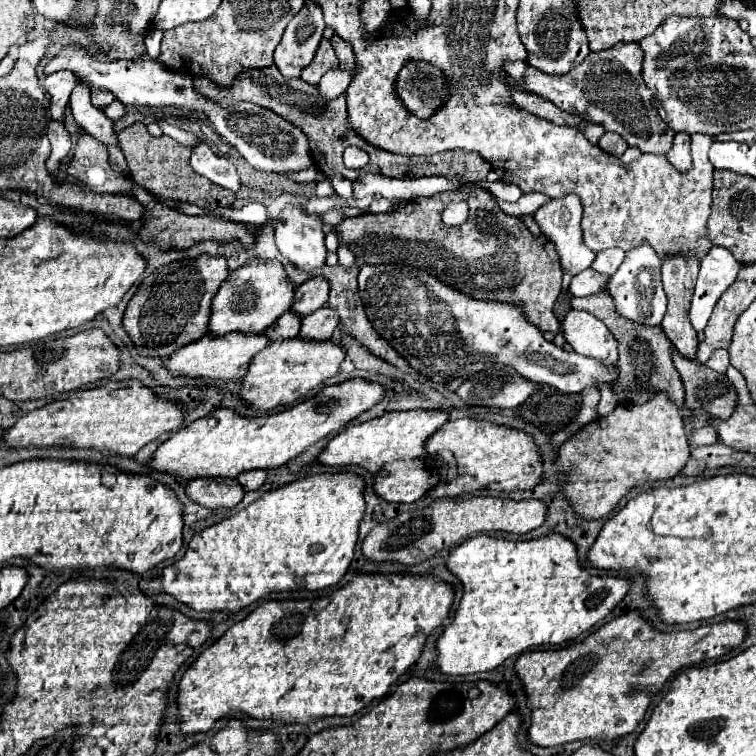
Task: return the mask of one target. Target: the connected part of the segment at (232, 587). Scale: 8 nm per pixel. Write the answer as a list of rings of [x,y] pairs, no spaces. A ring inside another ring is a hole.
[[[321,473],[307,475],[265,493],[259,501],[251,503],[237,515],[197,533],[183,559],[163,569],[163,591],[195,611],[239,613],[269,593],[295,589],[319,591],[337,585],[353,559],[359,521],[365,513],[363,489],[365,483],[355,473]]]

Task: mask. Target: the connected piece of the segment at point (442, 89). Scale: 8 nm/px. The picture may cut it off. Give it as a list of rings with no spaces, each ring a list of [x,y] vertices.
[[[423,61],[403,65],[395,79],[395,95],[419,119],[429,119],[449,97],[447,77],[439,67]]]

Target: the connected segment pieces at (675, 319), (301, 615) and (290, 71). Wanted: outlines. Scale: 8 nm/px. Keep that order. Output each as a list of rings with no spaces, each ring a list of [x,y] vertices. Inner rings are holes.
[[[669,257],[663,261],[663,289],[667,293],[669,305],[667,305],[667,313],[665,319],[661,323],[665,335],[671,339],[673,347],[683,355],[693,359],[695,357],[695,347],[697,347],[697,333],[689,323],[689,305],[691,305],[691,295],[695,289],[695,279],[699,273],[699,263],[695,263],[695,259],[681,259],[681,257]]]
[[[355,575],[345,587],[331,593],[331,601],[325,609],[313,611],[307,601],[265,601],[261,603],[247,619],[235,623],[221,639],[217,639],[211,647],[207,647],[183,673],[179,687],[177,687],[177,717],[181,723],[181,735],[193,737],[195,733],[205,733],[213,727],[217,719],[227,717],[229,713],[241,713],[253,719],[271,719],[279,727],[301,723],[311,725],[323,717],[351,717],[363,707],[367,707],[373,699],[379,699],[387,693],[387,689],[417,661],[425,639],[435,627],[441,627],[449,619],[449,609],[453,603],[453,587],[449,583],[439,581],[437,577],[423,577],[423,575]]]
[[[307,3],[287,25],[281,43],[275,49],[275,65],[283,77],[301,77],[303,67],[315,57],[325,29],[321,7]]]

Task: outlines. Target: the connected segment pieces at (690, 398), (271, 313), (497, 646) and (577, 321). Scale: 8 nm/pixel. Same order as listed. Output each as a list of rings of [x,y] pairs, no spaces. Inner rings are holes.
[[[673,351],[673,363],[685,387],[687,409],[703,409],[711,419],[727,419],[735,411],[737,391],[725,375],[687,361],[677,351]]]
[[[253,261],[237,271],[231,271],[223,285],[219,287],[215,299],[211,301],[211,319],[209,319],[209,335],[223,337],[229,333],[245,333],[245,335],[261,335],[265,331],[267,339],[293,339],[299,335],[301,319],[293,315],[293,285],[289,283],[285,269],[279,261]],[[271,323],[273,329],[271,329]]]
[[[479,535],[463,541],[447,561],[447,569],[459,577],[463,595],[453,621],[435,641],[435,665],[443,675],[471,675],[491,671],[513,655],[521,655],[539,645],[563,645],[589,631],[597,621],[605,619],[613,607],[625,597],[629,581],[621,577],[595,577],[581,569],[577,547],[563,535],[547,535],[533,541],[505,541]]]
[[[571,309],[563,319],[565,341],[581,355],[617,365],[617,343],[611,331],[591,313]]]

